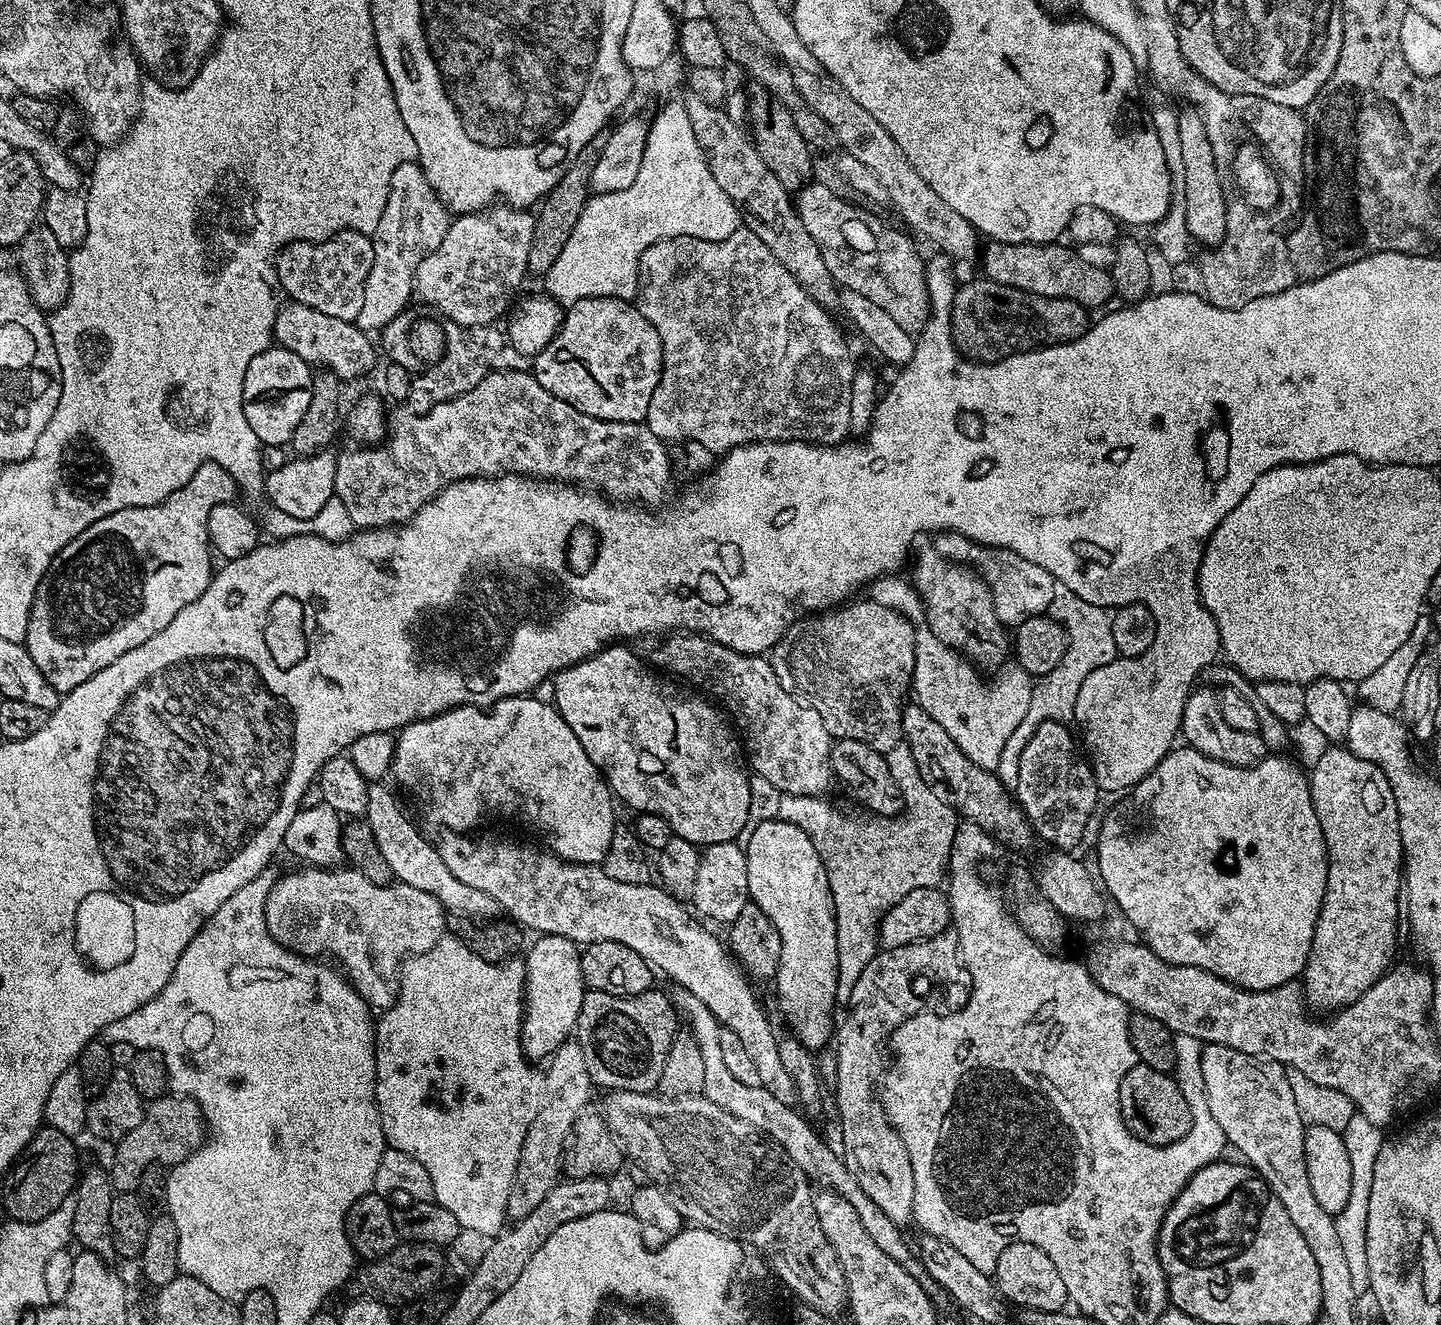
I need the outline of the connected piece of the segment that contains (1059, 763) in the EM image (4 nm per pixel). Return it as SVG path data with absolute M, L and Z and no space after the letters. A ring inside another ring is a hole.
M1048 721L1042 722L1040 726L1038 726L1037 730L1034 732L1034 736L1030 738L1030 742L1026 744L1025 750L1022 752L1021 762L1019 763L1019 773L1018 773L1018 784L1014 791L1014 799L1017 804L1019 804L1020 808L1026 814L1026 818L1032 823L1032 831L1035 833L1037 837L1040 836L1042 839L1046 840L1053 849L1062 851L1062 852L1072 852L1076 850L1076 847L1079 846L1080 843L1084 840L1084 831L1088 828L1088 823L1092 820L1092 815L1096 812L1096 803L1102 799L1102 793L1100 791L1100 787L1096 785L1096 779L1094 778L1094 774L1092 773L1091 763L1086 759L1085 753L1082 751L1081 745L1078 743L1077 737L1073 735L1071 736L1068 733L1069 725L1067 723L1060 723L1058 721Z

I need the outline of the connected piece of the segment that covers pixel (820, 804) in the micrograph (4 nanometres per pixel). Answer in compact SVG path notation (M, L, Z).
M802 794L781 795L778 802L779 819L798 826L814 842L818 858L826 870L828 885L832 891L832 901L836 911L836 929L838 930L838 986L837 1001L849 999L854 990L854 982L862 970L876 957L878 951L878 929L884 913L889 912L900 901L900 888L892 880L892 823L891 816L869 815L869 820L859 820L856 816L847 816L840 808L835 808L824 796L803 796Z

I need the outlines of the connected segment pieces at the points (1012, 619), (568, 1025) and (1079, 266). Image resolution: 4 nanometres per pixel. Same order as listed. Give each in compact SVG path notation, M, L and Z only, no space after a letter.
M938 532L933 540L936 541L930 544L931 551L971 566L979 573L992 595L994 610L1005 626L1021 624L1026 618L1042 616L1049 611L1057 583L1042 566L1034 566L1034 562L1026 562L1026 558L1018 558L1018 554L1010 550L979 544L957 532Z
M565 936L535 937L524 961L524 1017L520 1027L520 1045L529 1061L547 1061L575 1033L586 985L580 965L581 949Z
M997 240L985 245L978 260L978 264L984 267L982 276L985 280L993 280L1002 286L1016 287L1030 294L1044 295L1046 298L1072 299L1089 310L1100 308L1108 299L1113 299L1111 271L1082 262L1075 247L1063 248L1063 243L1060 242L1011 244Z

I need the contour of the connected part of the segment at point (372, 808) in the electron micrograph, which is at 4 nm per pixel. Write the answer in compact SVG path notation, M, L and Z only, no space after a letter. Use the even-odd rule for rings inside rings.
M372 782L367 790L367 808L364 819L374 834L378 850L382 858L390 865L393 877L406 886L414 886L414 890L423 890L426 894L434 894L438 902L444 907L445 913L453 916L469 916L477 922L487 922L501 915L500 903L490 894L482 890L474 890L474 886L466 886L466 882L458 882L450 870L446 870L446 862L442 862L439 847L427 844L416 833L416 828L404 817L395 796L382 782Z

